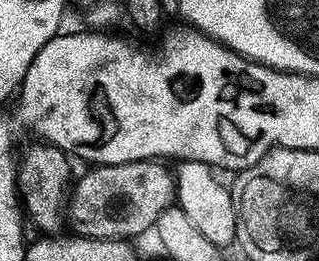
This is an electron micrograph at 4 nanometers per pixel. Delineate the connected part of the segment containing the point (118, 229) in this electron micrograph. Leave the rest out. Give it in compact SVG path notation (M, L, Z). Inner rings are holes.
M147 158L126 164L93 165L84 175L75 179L67 199L66 214L77 226L79 233L86 238L123 238L135 239L135 234L144 234L155 227L159 216L170 209L177 201L176 175L171 169L167 170L165 163L160 160Z

